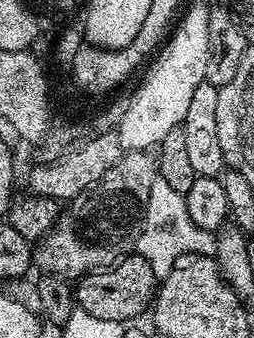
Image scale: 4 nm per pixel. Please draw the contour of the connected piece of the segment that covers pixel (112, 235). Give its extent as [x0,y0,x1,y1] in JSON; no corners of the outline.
[32,151,158,281]

